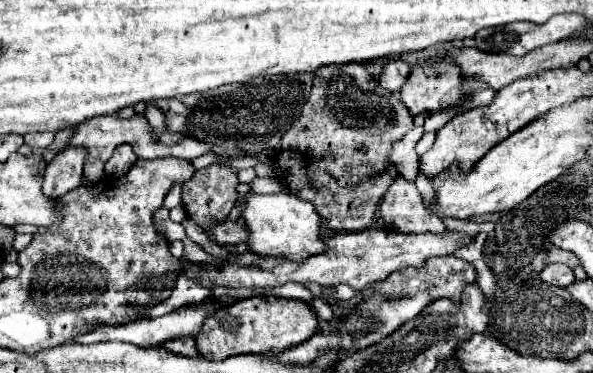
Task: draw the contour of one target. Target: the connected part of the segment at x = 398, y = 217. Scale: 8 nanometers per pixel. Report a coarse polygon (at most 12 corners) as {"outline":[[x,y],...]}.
{"outline":[[393,180],[383,220],[403,234],[445,232],[415,184]]}

